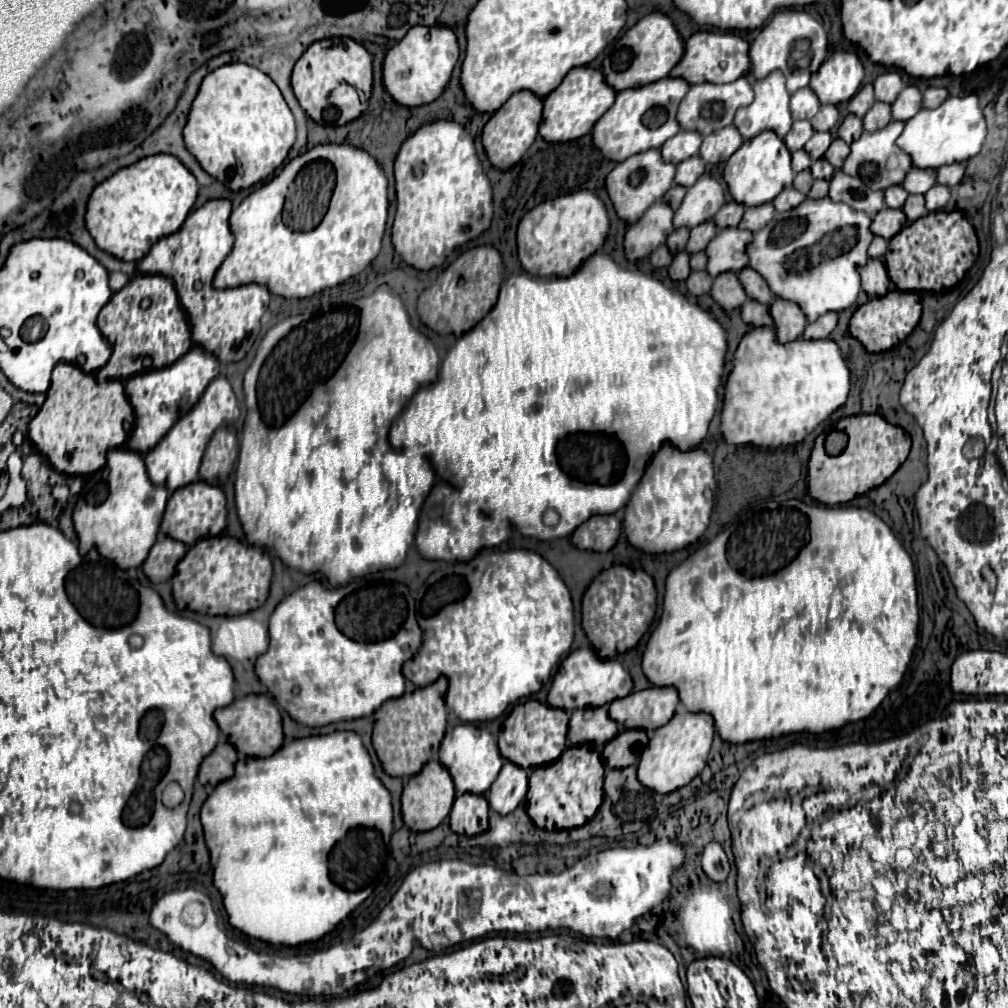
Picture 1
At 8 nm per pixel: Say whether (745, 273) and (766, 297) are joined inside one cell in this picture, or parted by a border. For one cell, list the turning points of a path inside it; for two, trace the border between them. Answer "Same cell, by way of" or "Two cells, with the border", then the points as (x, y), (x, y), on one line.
Same cell, by way of (755, 287)

